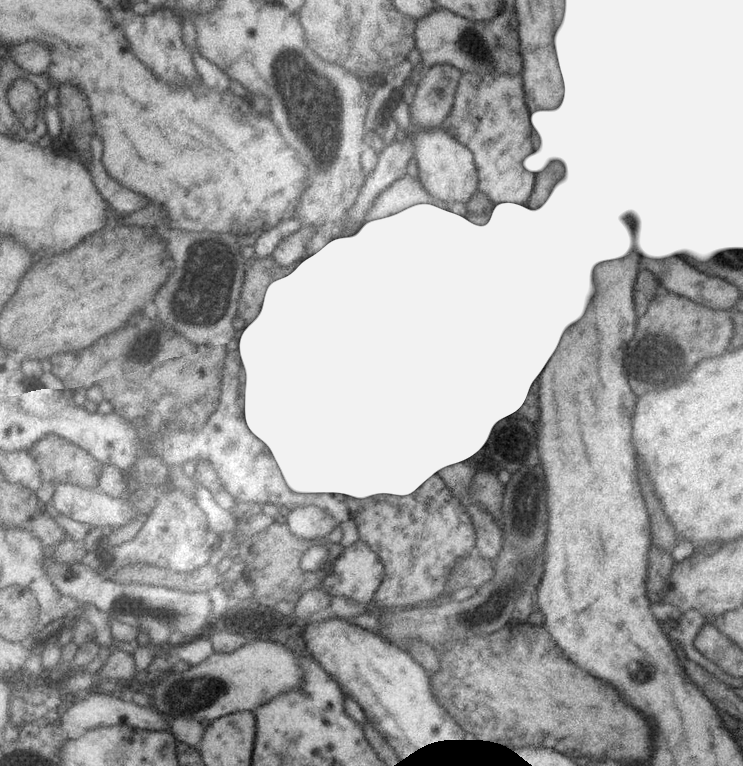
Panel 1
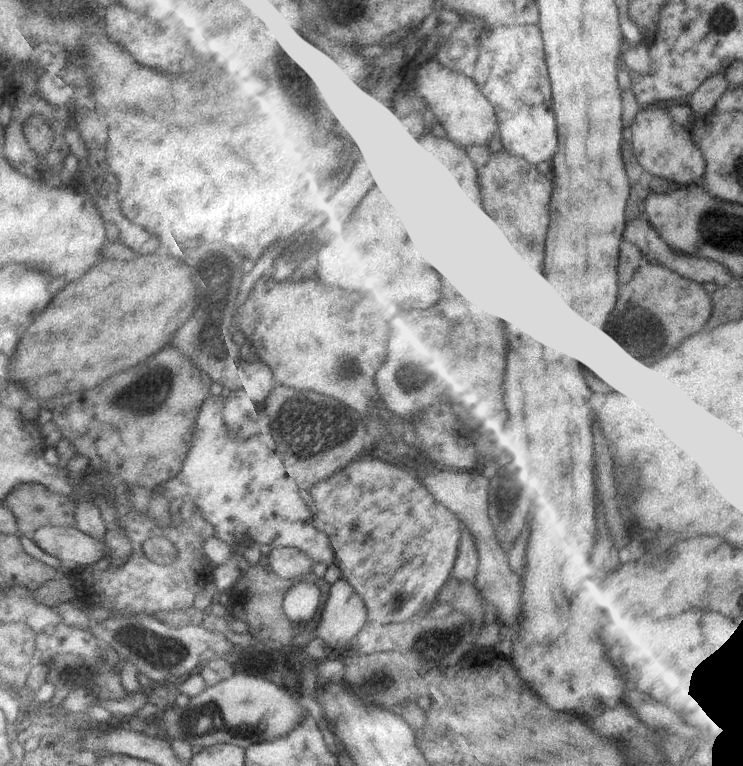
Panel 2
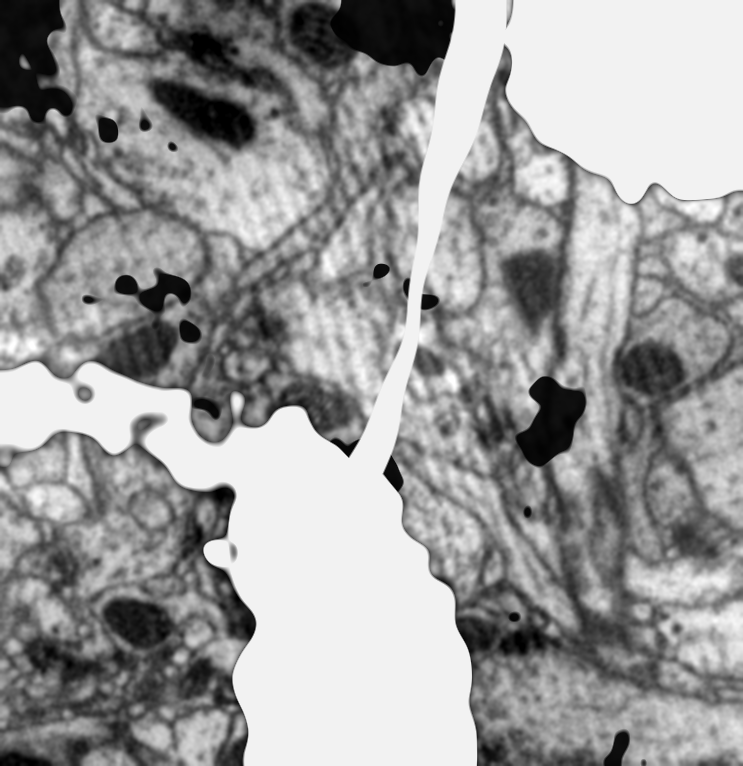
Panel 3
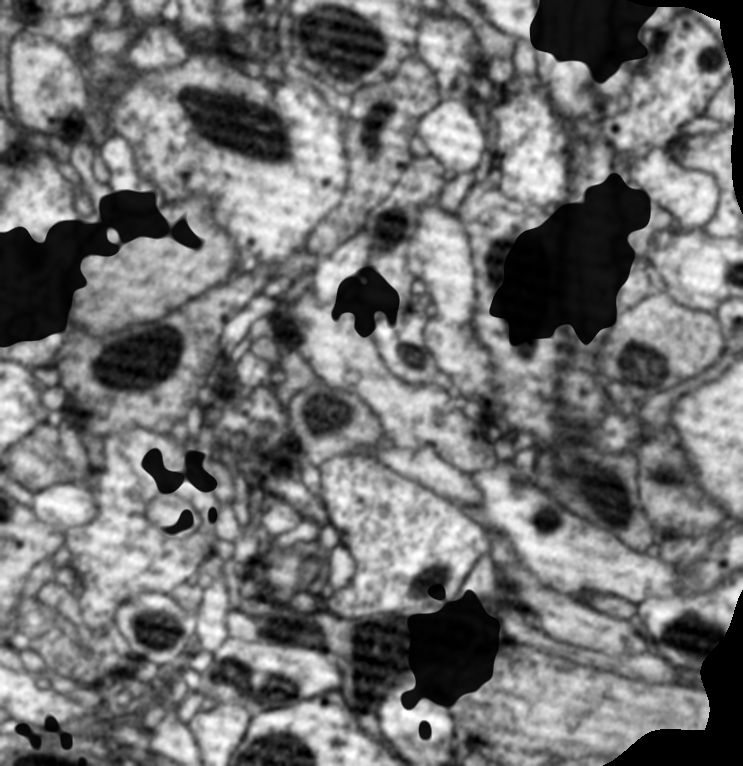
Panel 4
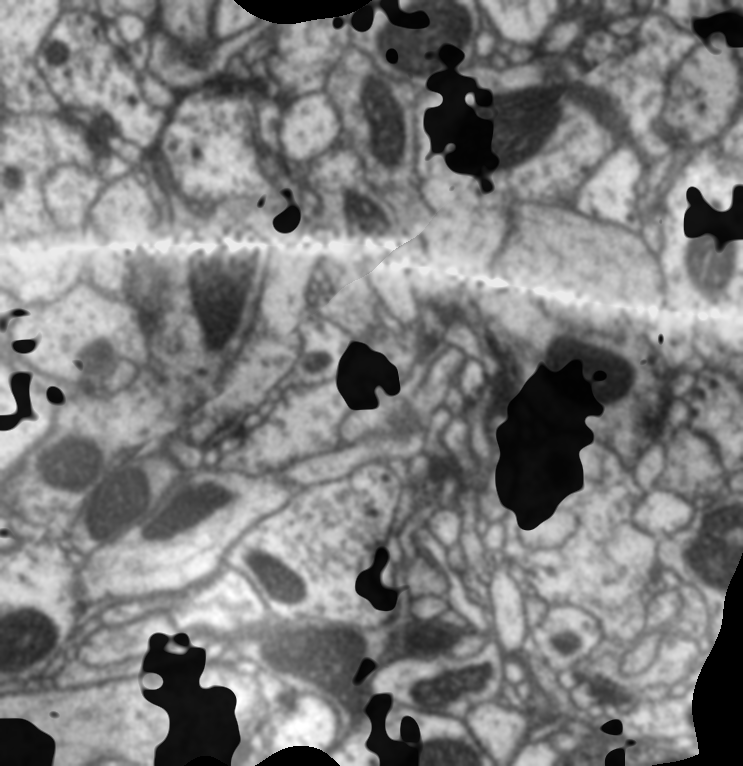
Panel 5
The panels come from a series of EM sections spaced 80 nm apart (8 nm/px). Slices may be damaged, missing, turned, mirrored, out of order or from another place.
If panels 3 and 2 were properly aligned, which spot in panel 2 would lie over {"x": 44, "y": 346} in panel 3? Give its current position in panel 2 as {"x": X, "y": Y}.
{"x": 35, "y": 396}

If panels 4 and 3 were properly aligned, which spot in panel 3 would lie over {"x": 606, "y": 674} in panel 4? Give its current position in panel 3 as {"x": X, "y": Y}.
{"x": 623, "y": 678}

